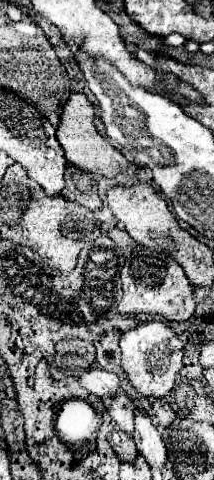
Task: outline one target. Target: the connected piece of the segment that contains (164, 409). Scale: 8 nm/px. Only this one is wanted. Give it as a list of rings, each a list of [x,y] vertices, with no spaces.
[[[155,400],[155,402],[151,404],[151,408],[153,408],[153,418],[155,418],[157,424],[161,424],[161,426],[169,426],[169,424],[173,422],[173,418],[171,418],[173,408],[171,408],[165,400]]]

